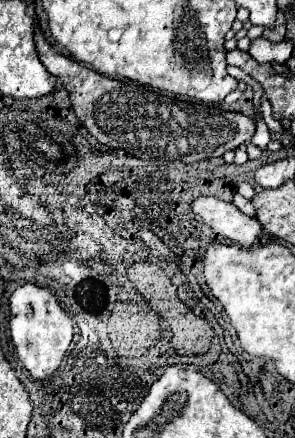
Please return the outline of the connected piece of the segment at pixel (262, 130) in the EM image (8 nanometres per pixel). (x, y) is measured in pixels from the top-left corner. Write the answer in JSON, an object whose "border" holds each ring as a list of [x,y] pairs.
{"border":[[[256,118],[256,122],[258,122],[258,126],[256,126],[256,136],[250,140],[254,146],[258,146],[260,150],[266,150],[266,146],[268,146],[268,142],[270,142],[270,132],[268,132],[268,126],[264,124],[264,120],[258,120]]]}

